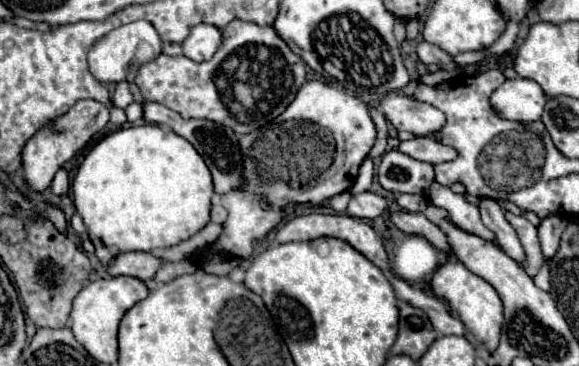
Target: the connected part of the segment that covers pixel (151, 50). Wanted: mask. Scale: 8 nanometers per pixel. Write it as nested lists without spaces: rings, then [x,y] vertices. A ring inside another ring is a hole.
[[[134,21],[134,23],[120,25],[112,29],[108,35],[104,35],[102,39],[98,39],[98,43],[94,43],[94,47],[88,53],[88,65],[90,65],[90,73],[98,81],[118,83],[126,79],[128,71],[134,65],[144,65],[148,61],[154,61],[160,53],[162,53],[162,39],[158,37],[154,25],[148,21]]]

